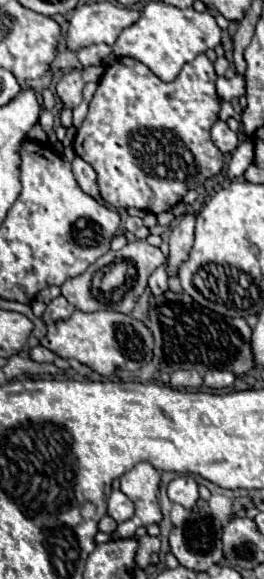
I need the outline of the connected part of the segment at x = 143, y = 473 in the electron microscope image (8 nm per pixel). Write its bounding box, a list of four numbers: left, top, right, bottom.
[112,462,162,538]

